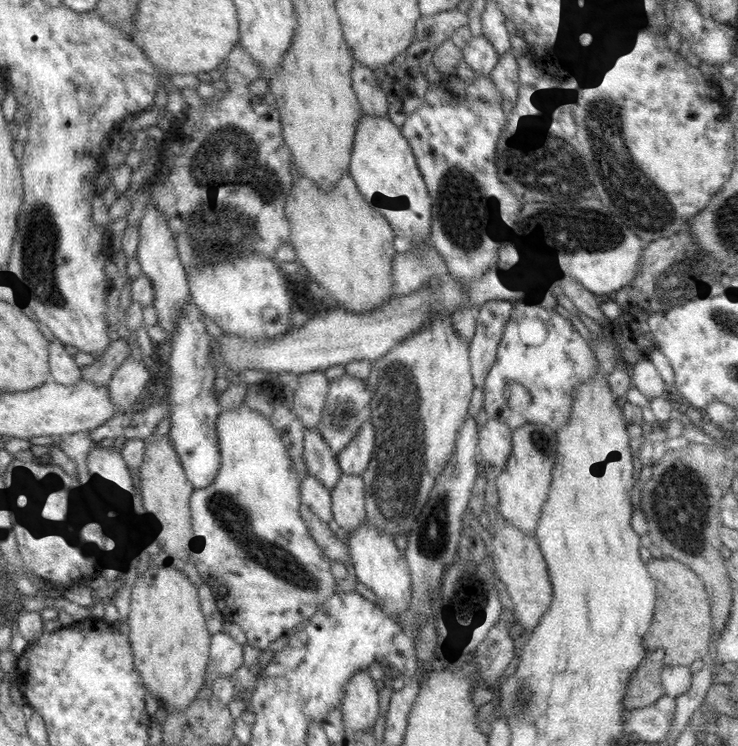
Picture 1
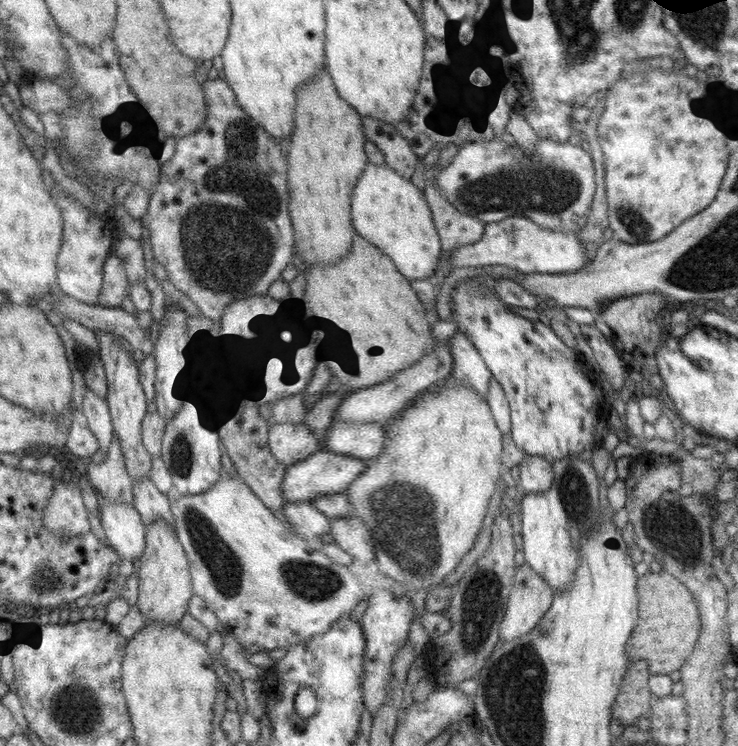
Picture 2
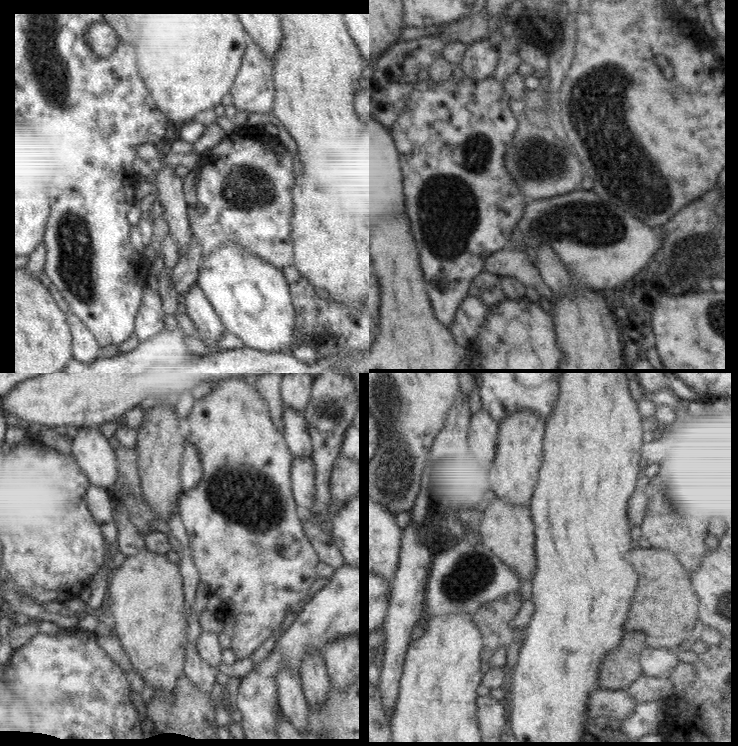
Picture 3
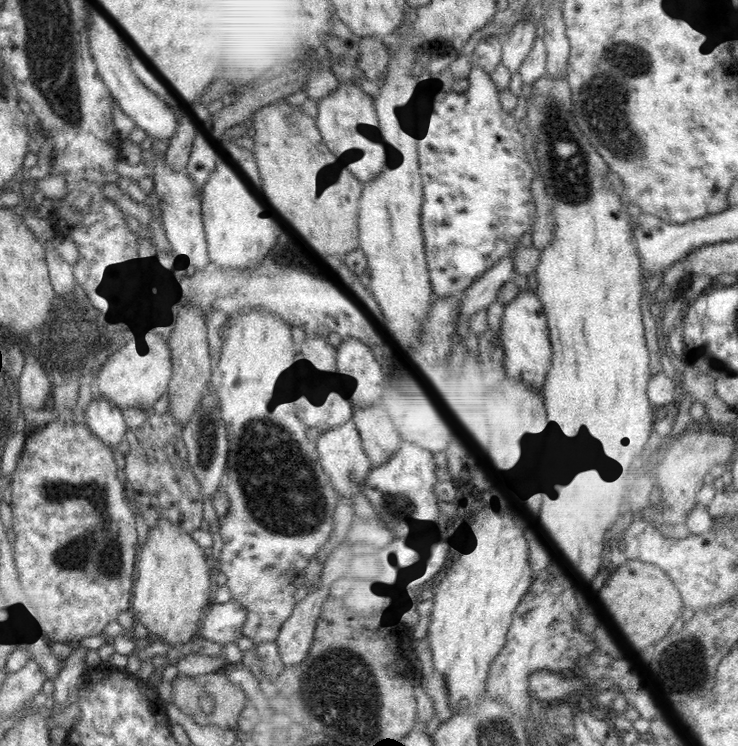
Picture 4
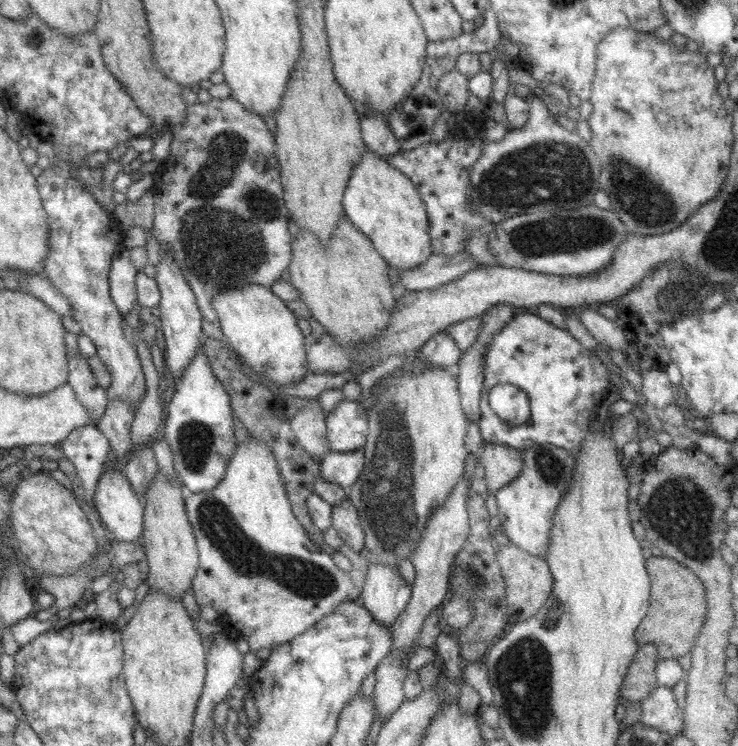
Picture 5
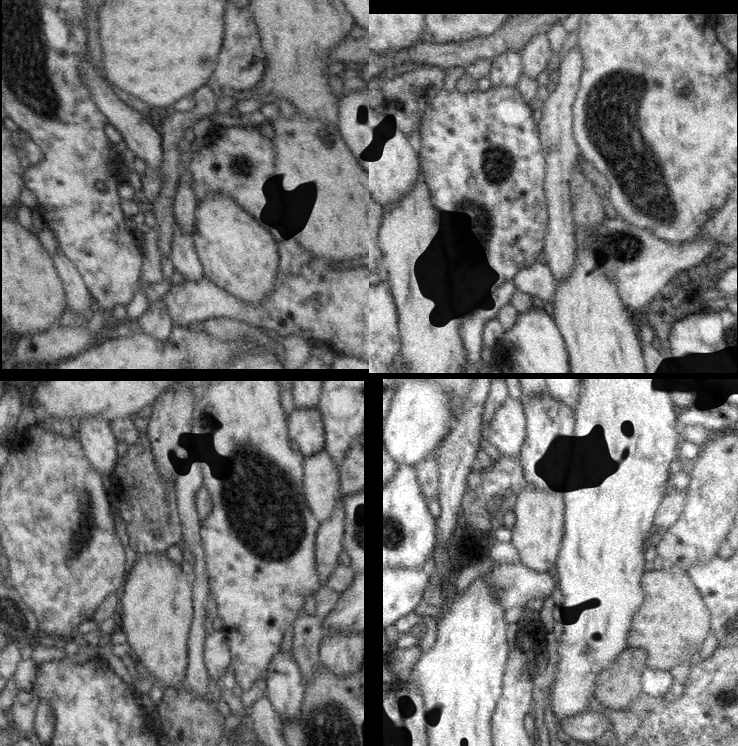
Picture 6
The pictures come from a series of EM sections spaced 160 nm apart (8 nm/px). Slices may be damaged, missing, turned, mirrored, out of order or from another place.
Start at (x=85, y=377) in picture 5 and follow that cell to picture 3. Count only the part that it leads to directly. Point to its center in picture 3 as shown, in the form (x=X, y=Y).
(x=85, y=350)

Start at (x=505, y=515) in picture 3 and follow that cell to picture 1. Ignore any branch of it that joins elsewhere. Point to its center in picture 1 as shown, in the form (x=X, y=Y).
(x=518, y=560)

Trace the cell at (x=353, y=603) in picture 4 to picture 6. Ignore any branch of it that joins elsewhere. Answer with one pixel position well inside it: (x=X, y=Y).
(x=343, y=654)

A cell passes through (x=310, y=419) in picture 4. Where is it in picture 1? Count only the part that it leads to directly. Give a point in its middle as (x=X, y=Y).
(x=320, y=461)

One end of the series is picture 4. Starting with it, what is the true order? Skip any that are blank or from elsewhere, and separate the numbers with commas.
4, 6, 3, 1, 5, 2

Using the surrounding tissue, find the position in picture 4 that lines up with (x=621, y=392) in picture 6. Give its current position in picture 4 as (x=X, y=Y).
(x=597, y=393)

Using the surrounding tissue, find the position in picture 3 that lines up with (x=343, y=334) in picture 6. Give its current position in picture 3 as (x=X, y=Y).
(x=348, y=355)

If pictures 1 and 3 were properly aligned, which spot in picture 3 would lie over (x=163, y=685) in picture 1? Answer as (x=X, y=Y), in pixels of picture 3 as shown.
(x=146, y=686)

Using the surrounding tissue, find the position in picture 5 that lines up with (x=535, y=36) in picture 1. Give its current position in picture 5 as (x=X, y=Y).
(x=543, y=42)

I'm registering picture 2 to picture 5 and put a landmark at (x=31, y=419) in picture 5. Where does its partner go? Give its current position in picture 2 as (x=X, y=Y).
(x=40, y=420)

